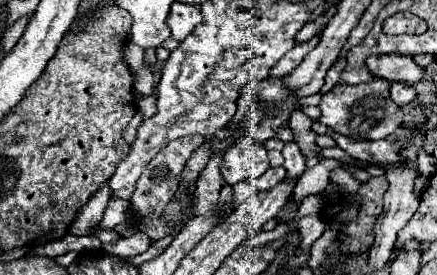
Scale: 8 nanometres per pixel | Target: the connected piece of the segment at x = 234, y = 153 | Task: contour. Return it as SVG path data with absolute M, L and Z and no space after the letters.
M244 138L240 144L234 144L224 154L222 176L228 184L236 184L240 180L256 180L270 168L266 150L260 142L252 138Z

